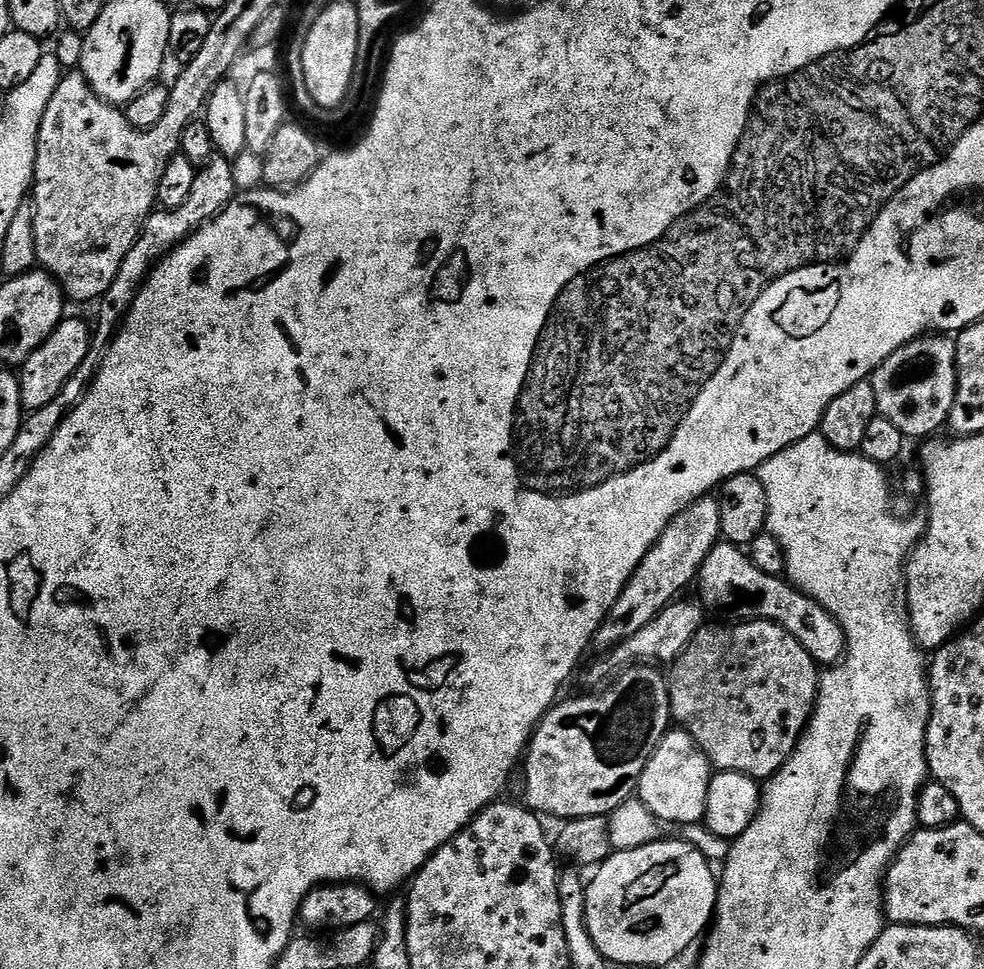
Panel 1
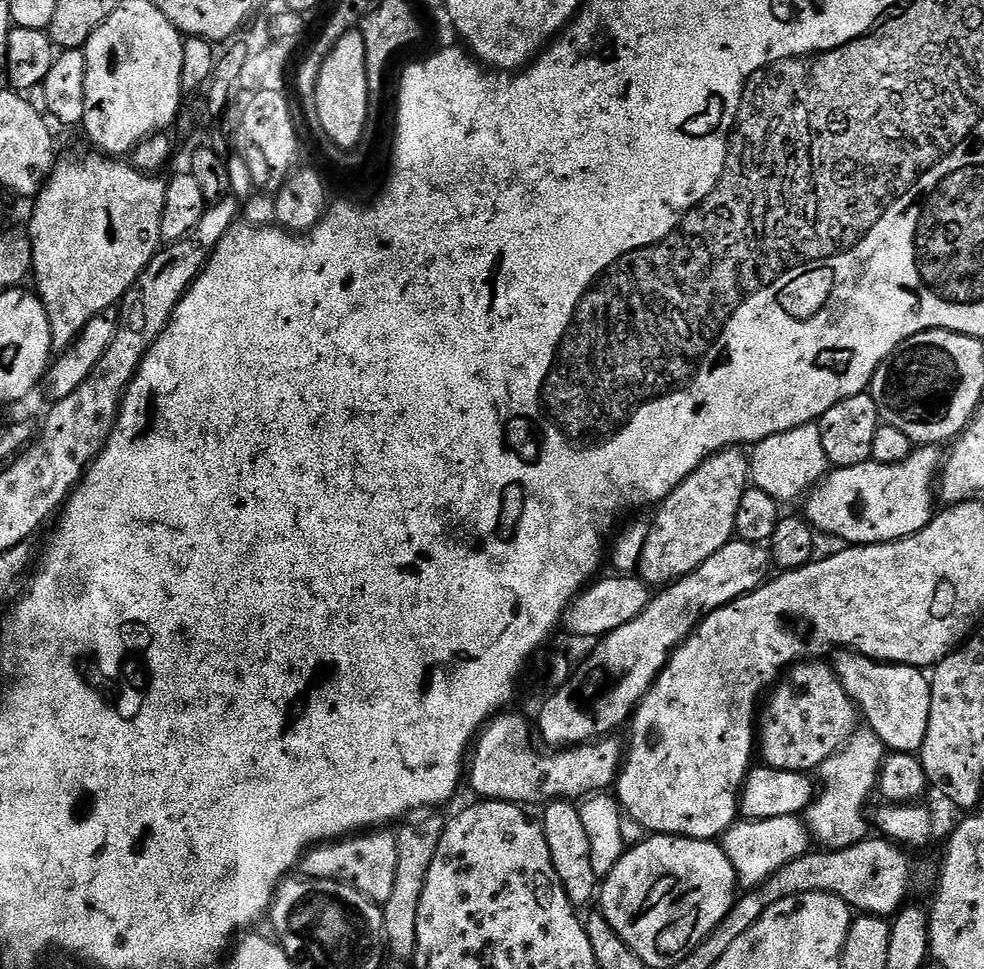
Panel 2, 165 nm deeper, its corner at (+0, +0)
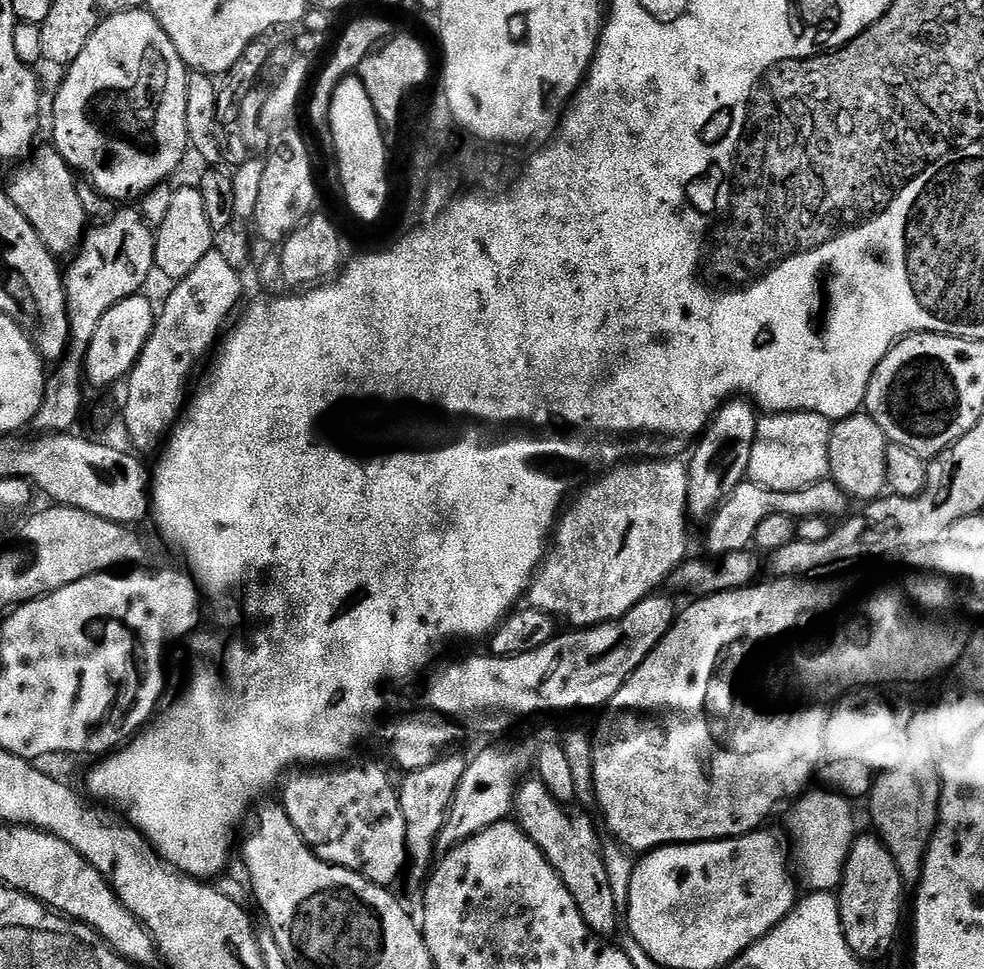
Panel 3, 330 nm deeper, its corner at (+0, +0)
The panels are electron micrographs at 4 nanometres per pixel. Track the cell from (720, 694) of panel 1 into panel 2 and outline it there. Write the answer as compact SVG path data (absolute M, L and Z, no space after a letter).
M801 662L792 665L779 685L777 696L769 695L762 708L758 728L758 756L769 768L783 772L815 773L834 754L838 754L852 741L858 731L858 709L849 698L842 682L836 677L835 667L828 662Z

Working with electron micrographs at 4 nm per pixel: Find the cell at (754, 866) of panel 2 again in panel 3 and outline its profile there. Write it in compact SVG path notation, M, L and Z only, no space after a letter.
M822 792L805 793L802 799L797 801L798 806L793 810L788 826L790 836L794 844L792 854L794 857L794 874L799 889L806 894L828 894L830 890L835 891L843 876L845 860L856 837L854 820L851 814L842 806L841 801L835 797L830 798Z

